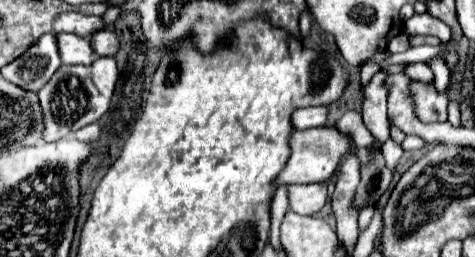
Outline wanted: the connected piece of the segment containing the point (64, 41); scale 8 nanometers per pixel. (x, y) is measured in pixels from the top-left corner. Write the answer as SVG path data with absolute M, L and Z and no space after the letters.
M56 32L56 42L60 48L60 58L64 64L90 64L96 54L90 48L90 40L76 36L76 34L66 34L66 32Z

